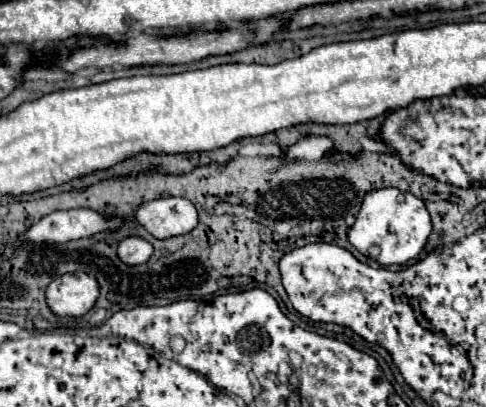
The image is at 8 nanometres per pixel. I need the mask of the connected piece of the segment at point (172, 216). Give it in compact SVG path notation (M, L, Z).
M158 198L138 208L136 220L154 238L166 240L192 232L198 224L198 212L186 198Z

